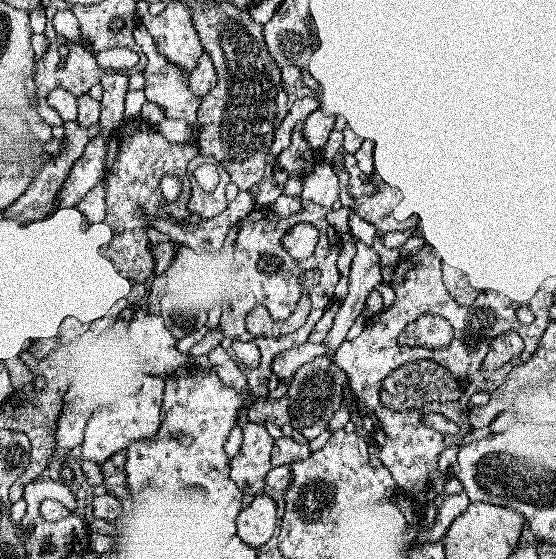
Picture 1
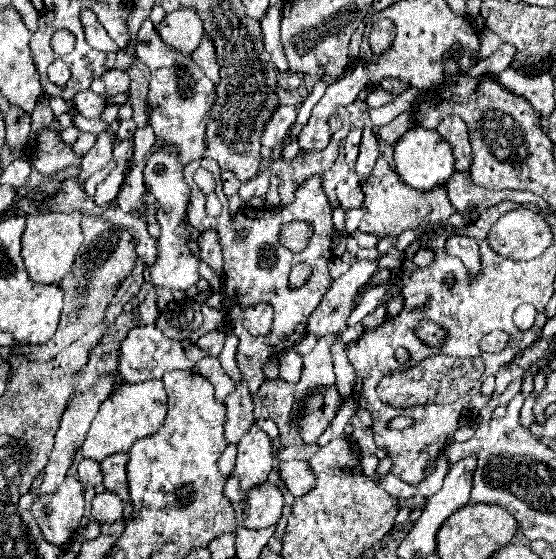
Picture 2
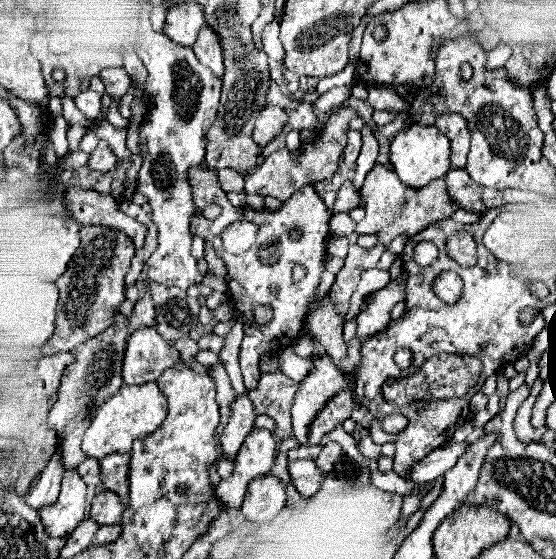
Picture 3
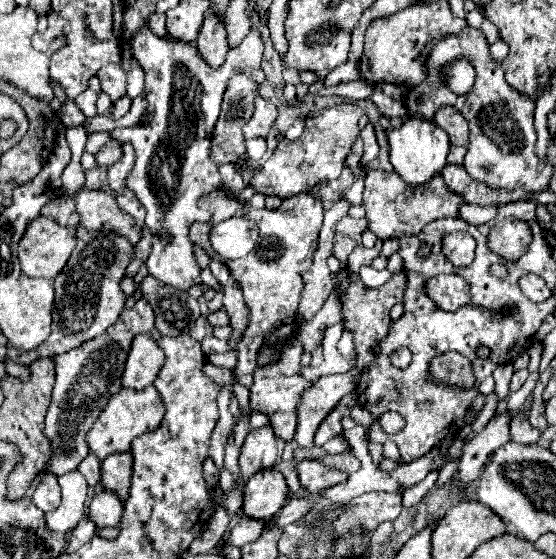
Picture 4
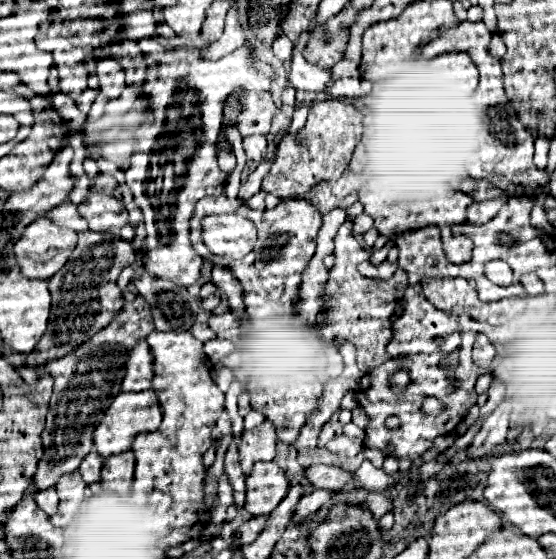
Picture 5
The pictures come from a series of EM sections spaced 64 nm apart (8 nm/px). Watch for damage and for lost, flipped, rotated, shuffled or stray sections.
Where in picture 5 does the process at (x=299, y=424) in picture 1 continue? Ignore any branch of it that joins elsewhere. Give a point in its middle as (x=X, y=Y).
(x=333, y=429)

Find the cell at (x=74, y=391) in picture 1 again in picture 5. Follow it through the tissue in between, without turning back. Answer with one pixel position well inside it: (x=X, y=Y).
(x=47, y=502)

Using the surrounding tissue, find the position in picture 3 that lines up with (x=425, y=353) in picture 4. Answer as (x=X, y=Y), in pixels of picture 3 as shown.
(x=425, y=353)

